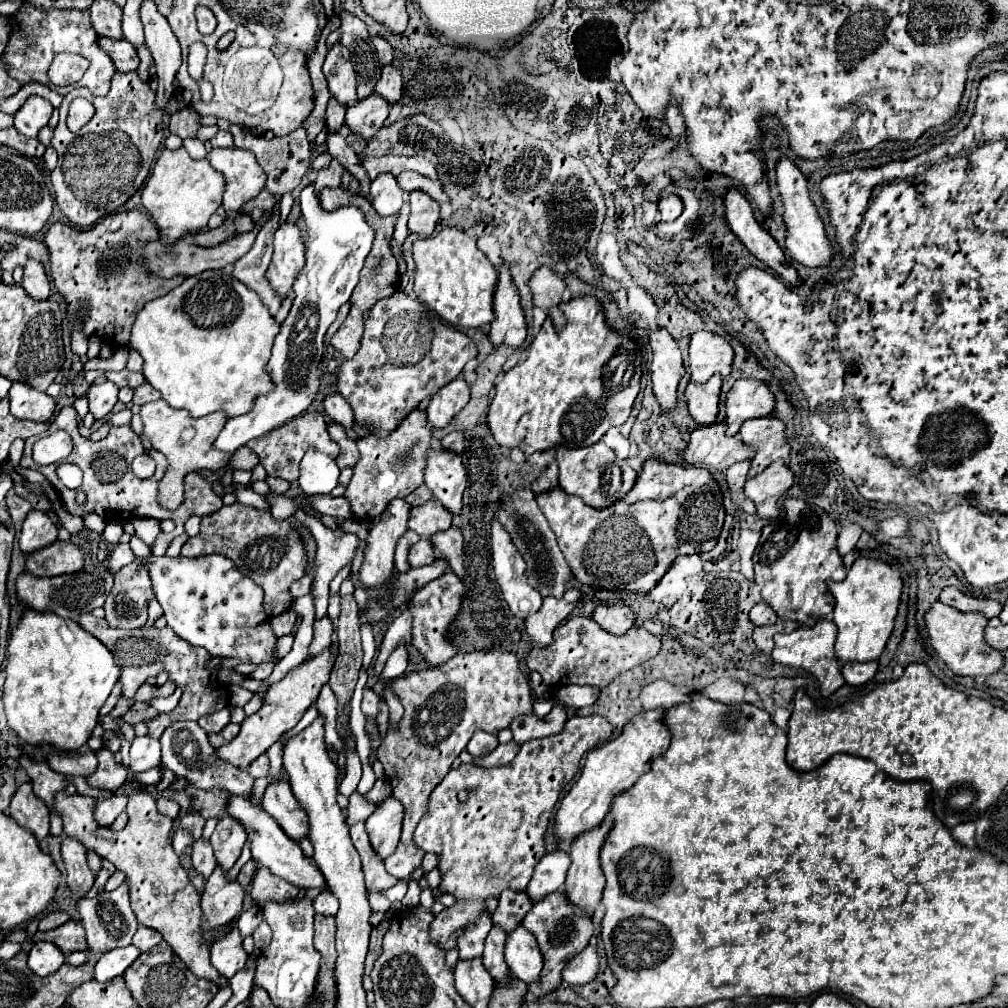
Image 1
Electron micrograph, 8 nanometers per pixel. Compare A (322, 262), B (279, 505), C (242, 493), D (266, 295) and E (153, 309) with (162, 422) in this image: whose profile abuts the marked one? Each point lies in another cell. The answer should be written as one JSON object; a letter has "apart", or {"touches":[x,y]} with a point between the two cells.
{"A":{"touches":[216,438]},"B":"apart","C":"apart","D":"apart","E":{"touches":[189,412]}}

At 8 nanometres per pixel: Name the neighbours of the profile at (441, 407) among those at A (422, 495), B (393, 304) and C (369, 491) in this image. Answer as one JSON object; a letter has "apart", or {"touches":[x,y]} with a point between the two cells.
{"A":"apart","B":{"touches":[445,384]},"C":{"touches":[427,420]}}

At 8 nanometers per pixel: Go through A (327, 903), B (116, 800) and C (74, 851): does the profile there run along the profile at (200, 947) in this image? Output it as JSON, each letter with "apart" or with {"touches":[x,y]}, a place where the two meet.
{"A":"apart","B":{"touches":[95,817]},"C":{"touches":[77,840]}}

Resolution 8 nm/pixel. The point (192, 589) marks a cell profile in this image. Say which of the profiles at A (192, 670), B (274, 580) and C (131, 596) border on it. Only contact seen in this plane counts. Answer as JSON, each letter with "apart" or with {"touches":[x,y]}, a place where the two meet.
{"A":{"touches":[189,643]},"B":{"touches":[239,570]},"C":{"touches":[150,579]}}

